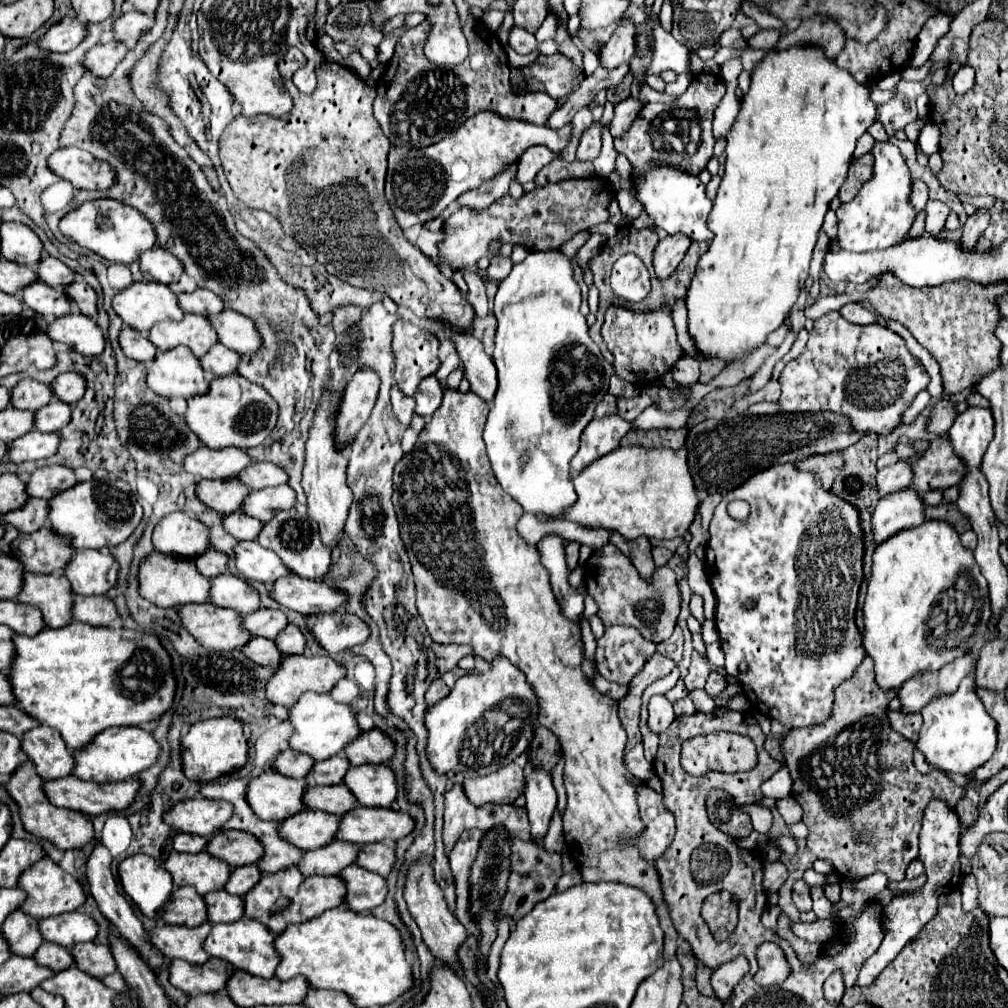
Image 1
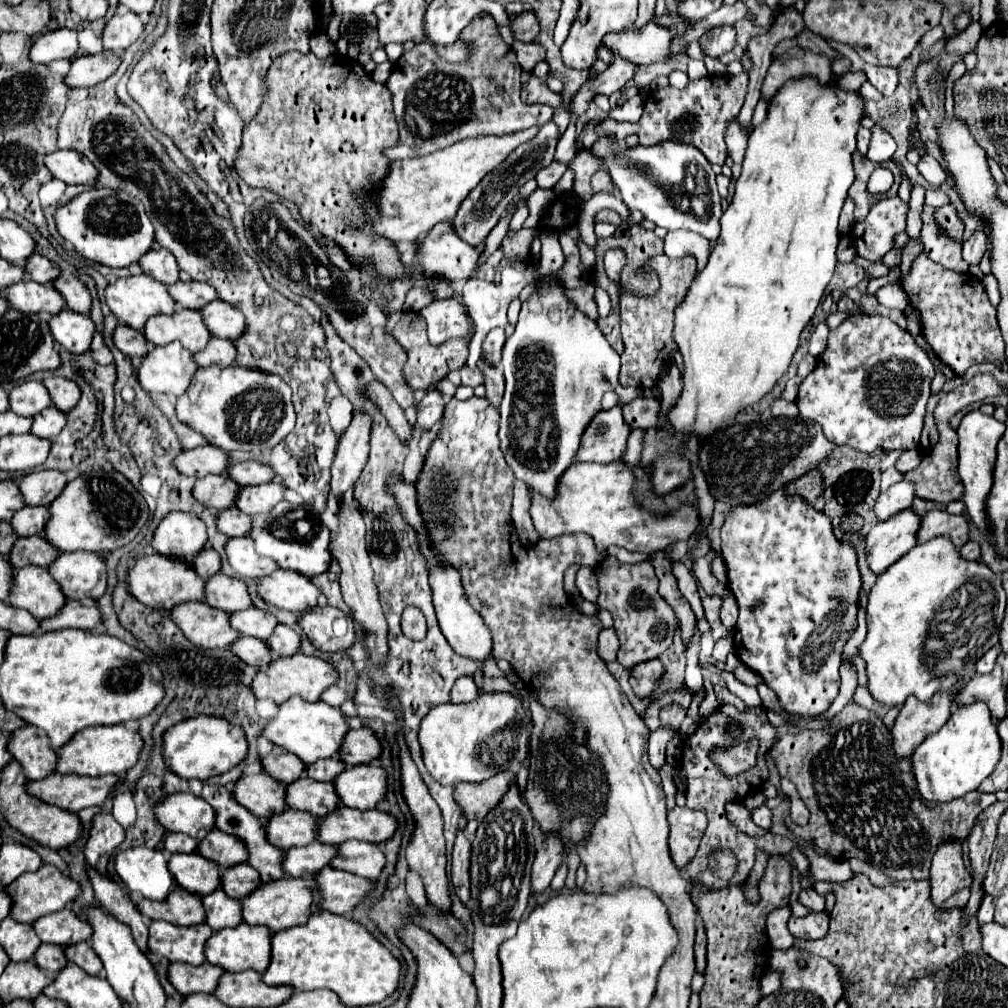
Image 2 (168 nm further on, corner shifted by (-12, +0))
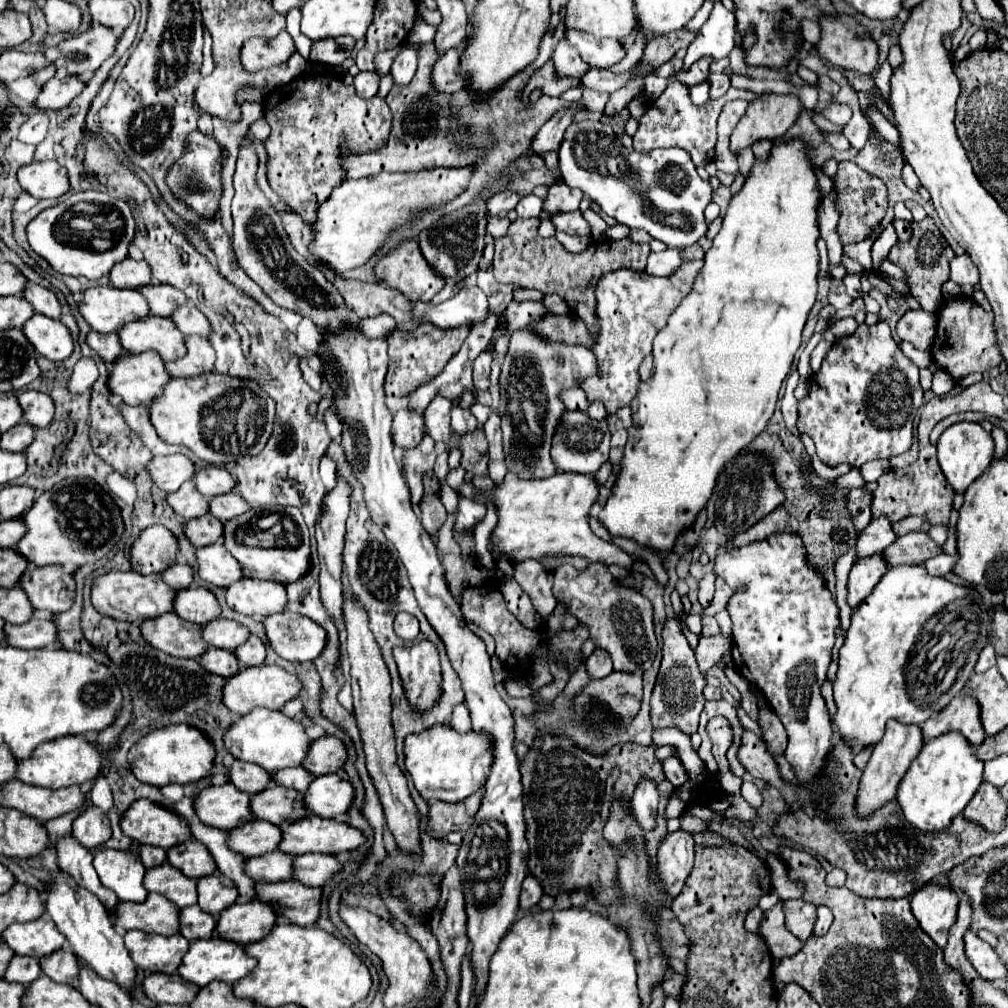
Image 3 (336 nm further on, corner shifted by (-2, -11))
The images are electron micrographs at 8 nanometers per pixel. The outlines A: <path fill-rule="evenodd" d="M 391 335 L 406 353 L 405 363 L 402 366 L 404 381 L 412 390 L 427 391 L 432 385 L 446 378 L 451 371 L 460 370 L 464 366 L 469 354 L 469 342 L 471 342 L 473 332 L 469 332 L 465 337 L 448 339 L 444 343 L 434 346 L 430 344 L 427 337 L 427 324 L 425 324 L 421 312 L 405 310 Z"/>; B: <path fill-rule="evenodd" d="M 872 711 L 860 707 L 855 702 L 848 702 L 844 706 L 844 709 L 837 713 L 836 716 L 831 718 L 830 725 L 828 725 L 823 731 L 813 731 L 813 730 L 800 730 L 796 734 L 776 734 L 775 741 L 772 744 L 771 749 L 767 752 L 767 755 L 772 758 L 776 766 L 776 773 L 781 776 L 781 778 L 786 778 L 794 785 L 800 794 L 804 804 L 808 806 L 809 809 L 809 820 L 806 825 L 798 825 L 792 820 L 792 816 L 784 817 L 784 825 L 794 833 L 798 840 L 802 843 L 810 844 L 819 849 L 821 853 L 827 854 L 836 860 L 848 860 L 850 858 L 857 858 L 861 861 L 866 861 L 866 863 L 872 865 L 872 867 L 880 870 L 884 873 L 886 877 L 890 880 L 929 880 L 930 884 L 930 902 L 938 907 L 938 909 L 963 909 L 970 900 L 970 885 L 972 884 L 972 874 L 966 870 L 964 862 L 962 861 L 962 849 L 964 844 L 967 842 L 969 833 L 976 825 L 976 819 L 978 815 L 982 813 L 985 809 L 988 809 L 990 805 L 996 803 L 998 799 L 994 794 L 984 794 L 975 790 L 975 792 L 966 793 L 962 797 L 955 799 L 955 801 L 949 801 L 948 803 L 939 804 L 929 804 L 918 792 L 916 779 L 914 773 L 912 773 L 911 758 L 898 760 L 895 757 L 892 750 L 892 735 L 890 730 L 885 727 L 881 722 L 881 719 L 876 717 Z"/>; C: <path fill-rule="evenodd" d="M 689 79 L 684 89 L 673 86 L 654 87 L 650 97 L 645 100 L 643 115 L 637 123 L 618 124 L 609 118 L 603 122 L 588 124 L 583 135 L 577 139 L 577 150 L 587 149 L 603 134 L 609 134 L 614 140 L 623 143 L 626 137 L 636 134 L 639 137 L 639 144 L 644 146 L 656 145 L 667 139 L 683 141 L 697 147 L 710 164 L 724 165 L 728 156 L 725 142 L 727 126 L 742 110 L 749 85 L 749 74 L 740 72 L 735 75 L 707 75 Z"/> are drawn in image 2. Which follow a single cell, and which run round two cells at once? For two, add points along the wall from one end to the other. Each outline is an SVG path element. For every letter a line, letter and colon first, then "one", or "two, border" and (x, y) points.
A: one
B: two, border (963, 844), (959, 841), (949, 840), (944, 841), (936, 849), (928, 870), (929, 879)
C: one

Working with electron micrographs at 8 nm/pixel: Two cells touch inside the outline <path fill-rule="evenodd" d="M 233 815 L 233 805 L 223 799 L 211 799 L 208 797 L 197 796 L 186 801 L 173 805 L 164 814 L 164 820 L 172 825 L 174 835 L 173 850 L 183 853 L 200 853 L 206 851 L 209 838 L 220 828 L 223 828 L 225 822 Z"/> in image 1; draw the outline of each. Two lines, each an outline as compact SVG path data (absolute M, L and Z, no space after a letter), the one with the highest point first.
M200 795L173 805L164 814L164 820L172 825L174 832L211 838L232 815L232 803Z
M176 832L172 835L173 850L183 853L200 853L206 851L209 838L191 835L191 833Z

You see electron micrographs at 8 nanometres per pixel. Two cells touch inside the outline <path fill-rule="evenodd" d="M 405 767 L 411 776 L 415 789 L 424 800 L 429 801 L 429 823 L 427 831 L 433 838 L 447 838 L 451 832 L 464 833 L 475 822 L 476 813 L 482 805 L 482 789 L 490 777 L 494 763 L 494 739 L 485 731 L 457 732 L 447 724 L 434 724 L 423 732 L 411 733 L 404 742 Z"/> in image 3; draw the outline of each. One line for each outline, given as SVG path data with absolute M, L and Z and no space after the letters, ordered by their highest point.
M440 723L406 736L403 751L407 773L426 801L460 802L482 792L494 763L494 739L490 733L473 729L461 733Z
M483 793L467 796L460 802L429 800L429 823L427 831L433 838L447 838L451 832L464 833L475 822L476 813L482 805Z

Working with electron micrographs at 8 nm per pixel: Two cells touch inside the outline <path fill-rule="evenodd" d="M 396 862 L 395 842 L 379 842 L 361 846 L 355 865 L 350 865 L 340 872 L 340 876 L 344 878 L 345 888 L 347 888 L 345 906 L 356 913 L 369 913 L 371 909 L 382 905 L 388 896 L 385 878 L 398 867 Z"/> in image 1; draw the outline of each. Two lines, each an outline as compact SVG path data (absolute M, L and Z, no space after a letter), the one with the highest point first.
M379 842L361 846L355 865L388 877L397 866L395 842Z
M350 865L343 872L340 872L340 876L344 878L345 888L345 906L348 909L352 909L356 913L369 913L371 909L382 905L384 900L387 900L388 885L386 879L378 875L378 873L372 873L364 868L360 868L359 865Z

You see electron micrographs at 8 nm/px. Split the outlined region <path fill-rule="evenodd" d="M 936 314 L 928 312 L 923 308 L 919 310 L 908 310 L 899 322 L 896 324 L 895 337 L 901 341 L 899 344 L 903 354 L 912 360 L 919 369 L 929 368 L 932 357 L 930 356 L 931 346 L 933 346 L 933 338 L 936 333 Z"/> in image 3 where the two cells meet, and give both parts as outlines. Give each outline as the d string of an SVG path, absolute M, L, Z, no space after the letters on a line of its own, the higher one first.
M923 308L908 310L896 324L895 337L910 342L919 351L929 352L936 333L936 314Z
M901 341L899 344L900 350L902 350L903 354L912 360L914 364L917 365L919 369L929 368L929 364L931 364L932 357L930 356L930 351L925 352L923 350L919 351L917 348L914 348L910 342Z

